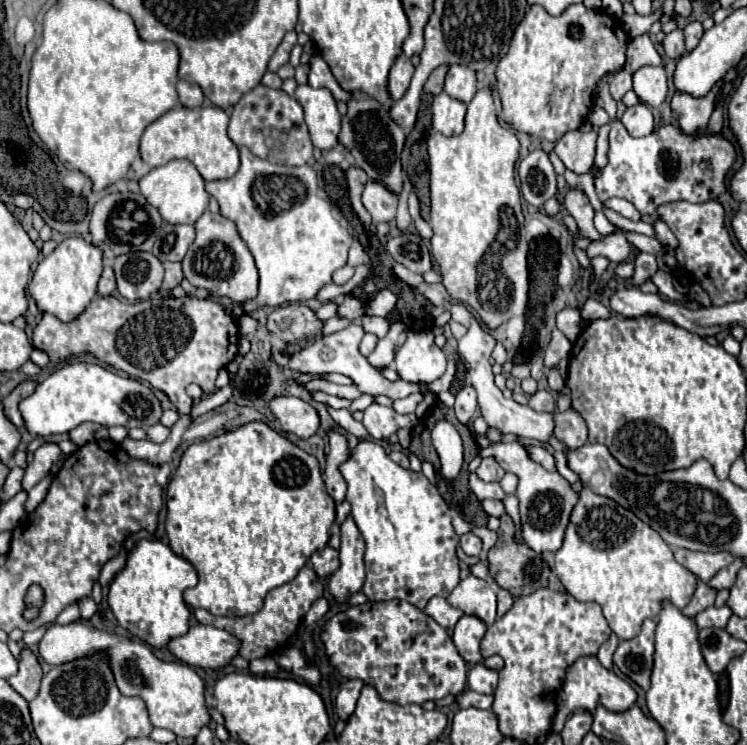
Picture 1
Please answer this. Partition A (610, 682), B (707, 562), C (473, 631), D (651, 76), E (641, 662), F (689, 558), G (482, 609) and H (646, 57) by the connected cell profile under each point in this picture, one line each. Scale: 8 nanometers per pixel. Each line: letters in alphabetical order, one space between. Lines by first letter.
A
B F
C
D
E
G
H

